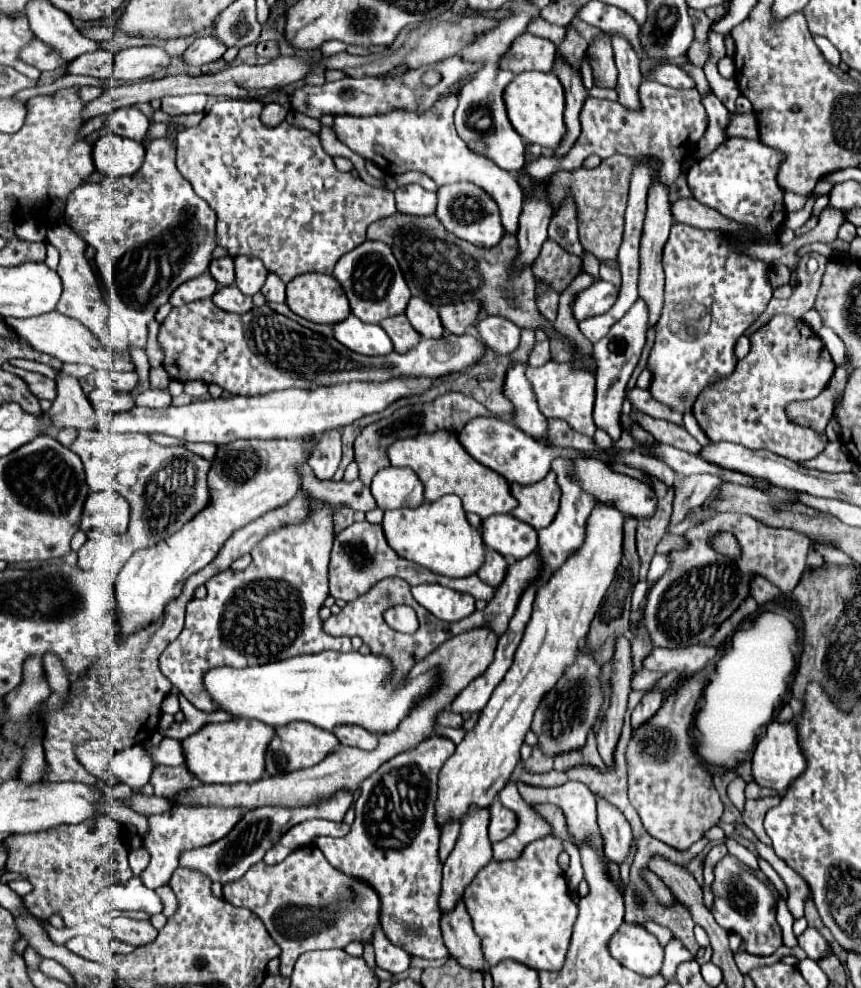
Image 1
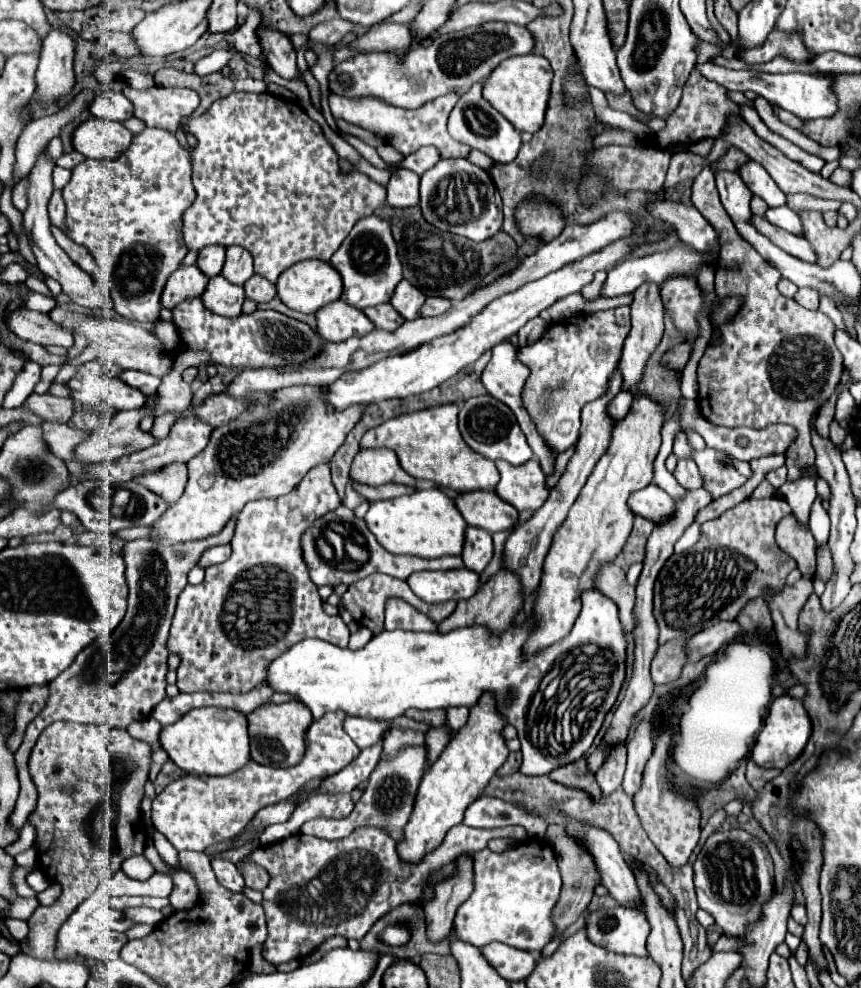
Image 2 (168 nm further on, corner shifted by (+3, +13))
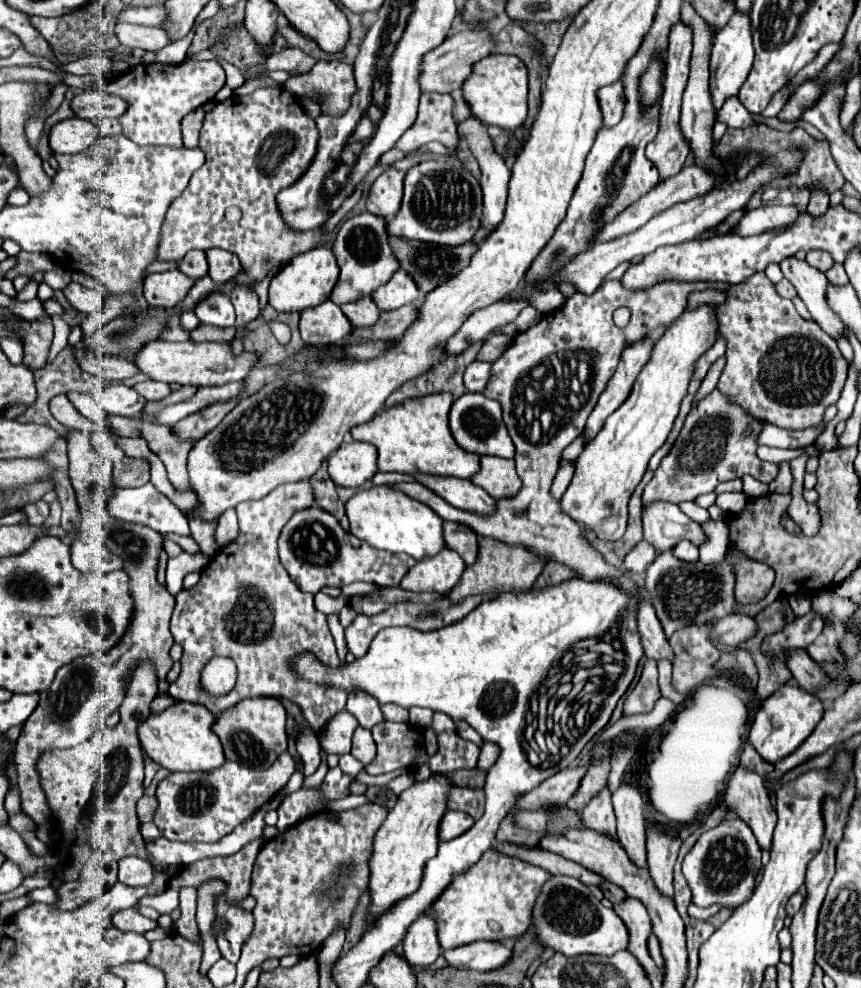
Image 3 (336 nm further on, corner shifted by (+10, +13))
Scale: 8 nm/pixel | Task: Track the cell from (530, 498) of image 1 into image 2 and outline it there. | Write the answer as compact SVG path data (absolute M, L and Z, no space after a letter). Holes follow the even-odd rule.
M536 458L520 466L512 466L506 460L496 460L496 468L500 472L496 494L516 510L538 510L548 498L550 492L546 490L546 476Z

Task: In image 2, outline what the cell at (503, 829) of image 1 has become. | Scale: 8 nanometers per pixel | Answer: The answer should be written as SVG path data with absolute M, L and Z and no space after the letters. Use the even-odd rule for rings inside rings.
M480 796L478 800L474 800L468 806L462 824L468 824L470 828L498 828L520 824L534 840L542 840L546 832L546 824L540 818L530 816L520 808L508 808L508 804L490 796Z

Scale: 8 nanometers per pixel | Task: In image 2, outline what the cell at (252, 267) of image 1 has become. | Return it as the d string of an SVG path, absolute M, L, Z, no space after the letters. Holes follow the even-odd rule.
M228 246L222 276L232 284L242 286L252 274L254 274L252 256L248 256L248 250L244 250L240 246Z

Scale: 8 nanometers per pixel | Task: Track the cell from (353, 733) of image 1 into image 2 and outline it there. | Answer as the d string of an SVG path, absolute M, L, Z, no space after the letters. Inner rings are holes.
M350 718L348 722L344 722L344 728L360 750L374 746L384 734L380 722L366 720L366 718Z

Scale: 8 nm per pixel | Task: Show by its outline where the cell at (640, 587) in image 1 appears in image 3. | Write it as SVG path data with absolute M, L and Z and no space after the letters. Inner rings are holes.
M641 540L623 560L623 568L631 574L643 574L647 570L647 566L653 562L655 558L655 548L647 542Z

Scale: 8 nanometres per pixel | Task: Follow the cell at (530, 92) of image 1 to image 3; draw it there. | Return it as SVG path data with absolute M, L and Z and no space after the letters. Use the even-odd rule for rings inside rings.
M491 54L477 62L473 74L463 84L463 96L469 102L473 116L485 124L493 124L509 132L519 130L527 120L527 94L529 74L525 62L507 54Z

